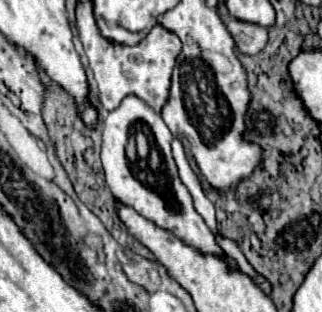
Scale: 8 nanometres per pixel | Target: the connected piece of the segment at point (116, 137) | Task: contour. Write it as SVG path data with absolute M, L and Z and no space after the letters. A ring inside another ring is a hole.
M128 95L118 109L110 111L104 119L104 131L102 131L102 167L106 173L106 185L112 191L116 199L120 199L124 205L136 209L144 219L156 223L162 229L172 231L180 241L186 245L192 245L194 249L200 249L204 255L220 257L230 269L234 267L234 259L228 257L220 245L214 239L214 233L208 229L204 219L196 213L192 205L192 197L184 183L178 177L178 169L172 157L172 133L162 121L158 113L154 113L142 99ZM154 173L162 173L168 177L168 189L164 191L160 185L150 183L150 177Z

